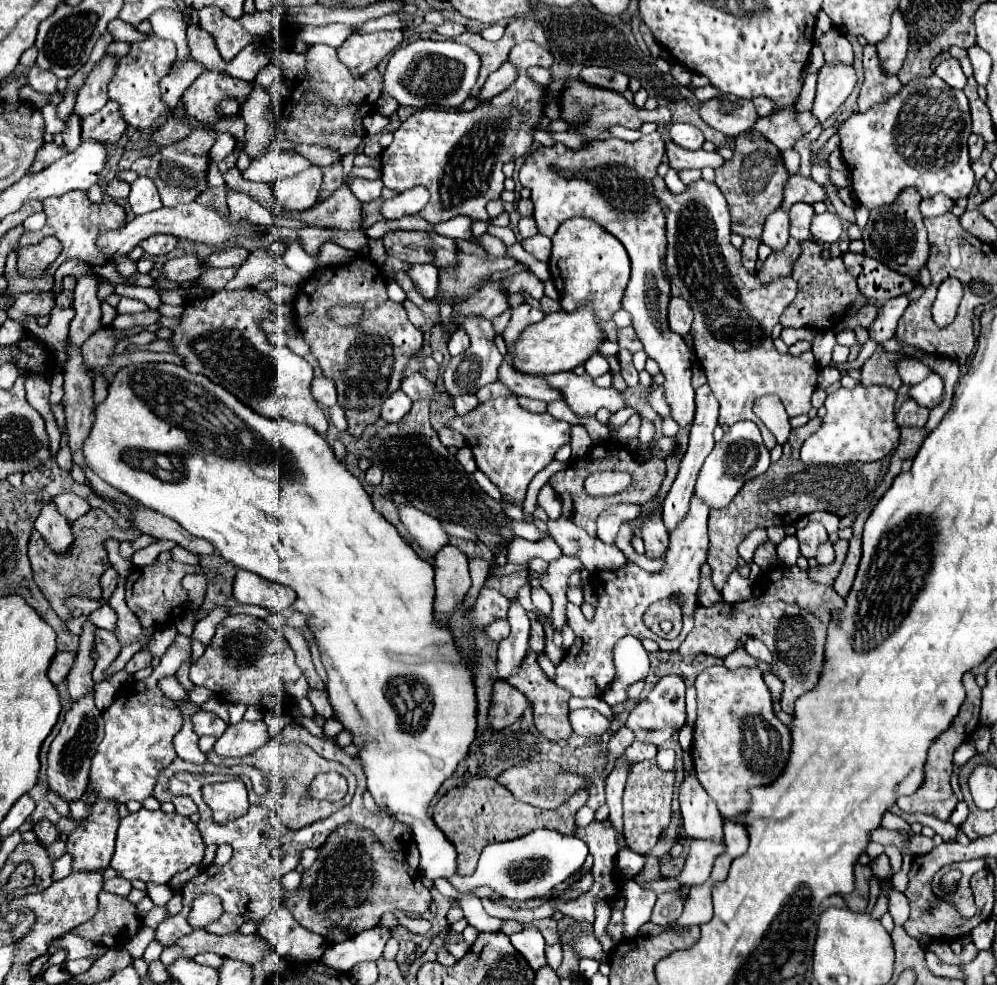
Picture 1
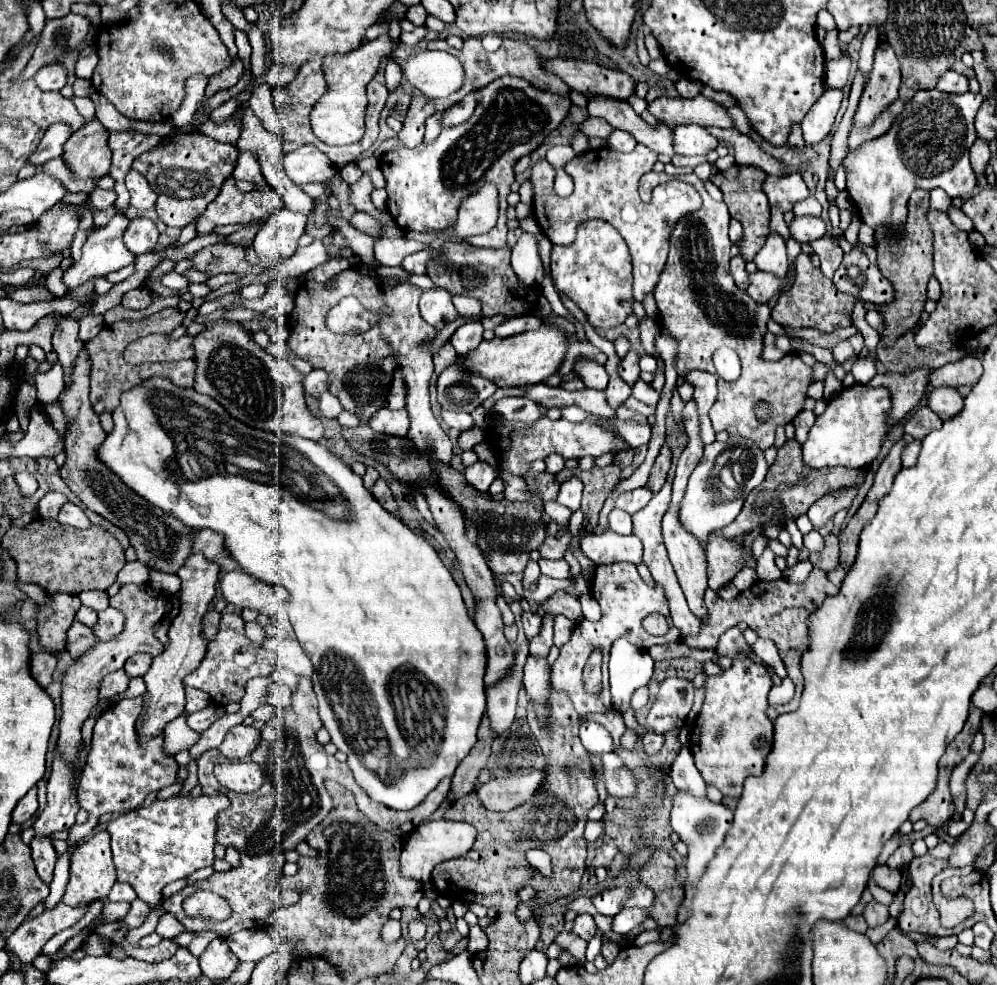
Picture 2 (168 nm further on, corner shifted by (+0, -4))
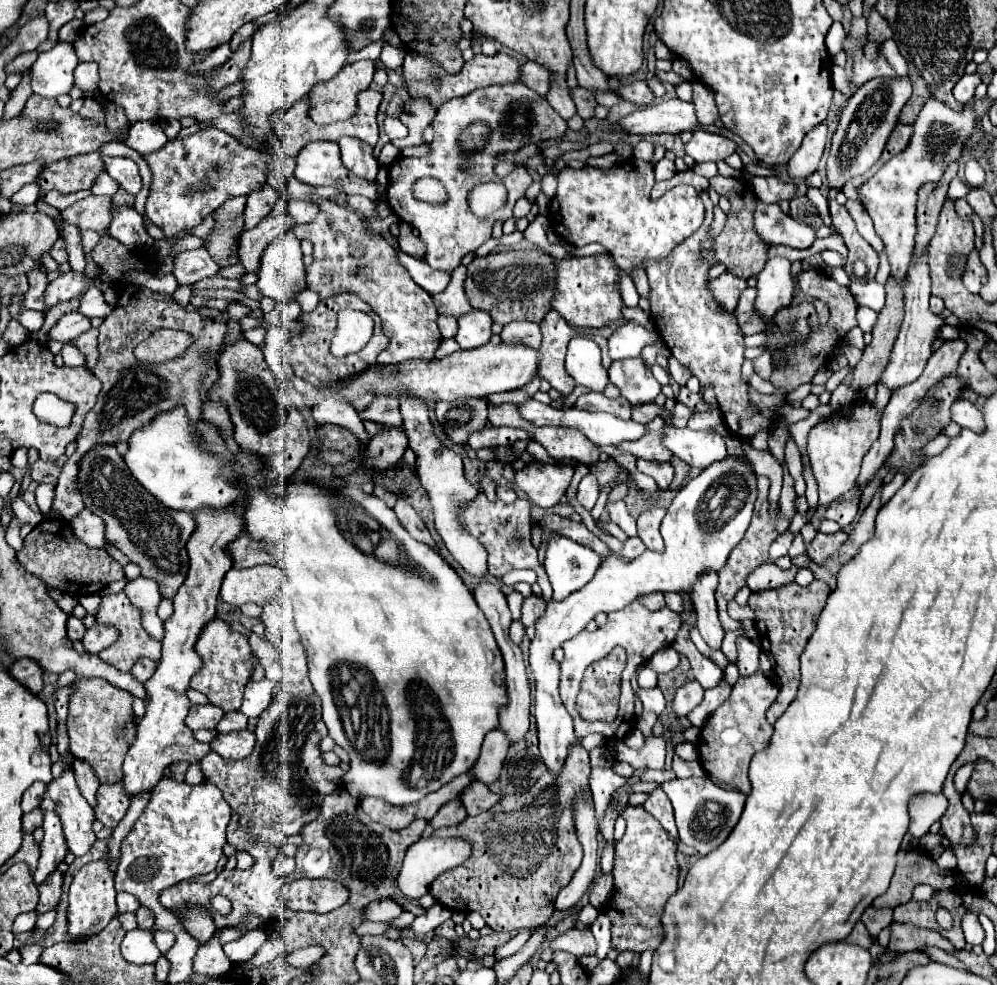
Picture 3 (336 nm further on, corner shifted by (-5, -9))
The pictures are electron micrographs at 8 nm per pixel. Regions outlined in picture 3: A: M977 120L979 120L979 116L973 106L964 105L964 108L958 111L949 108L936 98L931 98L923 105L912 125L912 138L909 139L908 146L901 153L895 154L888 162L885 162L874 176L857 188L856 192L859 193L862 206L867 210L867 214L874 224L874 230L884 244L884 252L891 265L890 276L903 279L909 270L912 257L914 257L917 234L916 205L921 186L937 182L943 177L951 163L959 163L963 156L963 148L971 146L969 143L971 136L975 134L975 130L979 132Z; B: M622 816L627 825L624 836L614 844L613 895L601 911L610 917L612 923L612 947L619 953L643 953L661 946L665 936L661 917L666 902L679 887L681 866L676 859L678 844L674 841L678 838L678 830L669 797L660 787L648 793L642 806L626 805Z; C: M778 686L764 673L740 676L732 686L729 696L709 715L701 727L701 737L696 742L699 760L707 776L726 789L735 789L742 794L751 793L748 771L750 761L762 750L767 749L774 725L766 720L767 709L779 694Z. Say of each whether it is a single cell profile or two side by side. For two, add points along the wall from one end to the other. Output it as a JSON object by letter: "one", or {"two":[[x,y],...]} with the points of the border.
{"A":"one","B":{"two":[[641,807],[659,823],[674,839]]},"C":"one"}

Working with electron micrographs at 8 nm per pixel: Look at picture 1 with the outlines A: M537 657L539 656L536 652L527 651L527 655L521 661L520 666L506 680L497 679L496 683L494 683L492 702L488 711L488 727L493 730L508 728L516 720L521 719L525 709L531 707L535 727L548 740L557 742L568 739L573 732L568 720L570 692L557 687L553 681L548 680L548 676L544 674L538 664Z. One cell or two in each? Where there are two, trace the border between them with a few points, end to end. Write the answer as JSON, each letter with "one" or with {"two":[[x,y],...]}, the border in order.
{"A":{"two":[[505,681],[520,690],[527,697],[531,706]]}}

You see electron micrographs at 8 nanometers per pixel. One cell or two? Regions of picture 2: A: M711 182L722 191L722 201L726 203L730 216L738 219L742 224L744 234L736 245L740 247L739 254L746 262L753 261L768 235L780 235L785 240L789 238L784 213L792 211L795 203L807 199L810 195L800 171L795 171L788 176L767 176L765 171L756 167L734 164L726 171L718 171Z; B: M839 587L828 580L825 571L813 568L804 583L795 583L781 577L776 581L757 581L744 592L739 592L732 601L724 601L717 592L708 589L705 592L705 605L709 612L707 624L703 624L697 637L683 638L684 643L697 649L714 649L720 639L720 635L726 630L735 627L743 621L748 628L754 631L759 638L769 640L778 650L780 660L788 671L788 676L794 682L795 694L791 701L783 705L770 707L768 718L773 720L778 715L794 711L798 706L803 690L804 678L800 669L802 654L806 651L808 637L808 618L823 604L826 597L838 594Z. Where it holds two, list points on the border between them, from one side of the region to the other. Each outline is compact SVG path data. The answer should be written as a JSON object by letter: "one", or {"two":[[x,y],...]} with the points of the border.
{"A":{"two":[[766,175],[762,184],[762,190],[769,205],[768,228],[771,233]]},"B":"one"}

